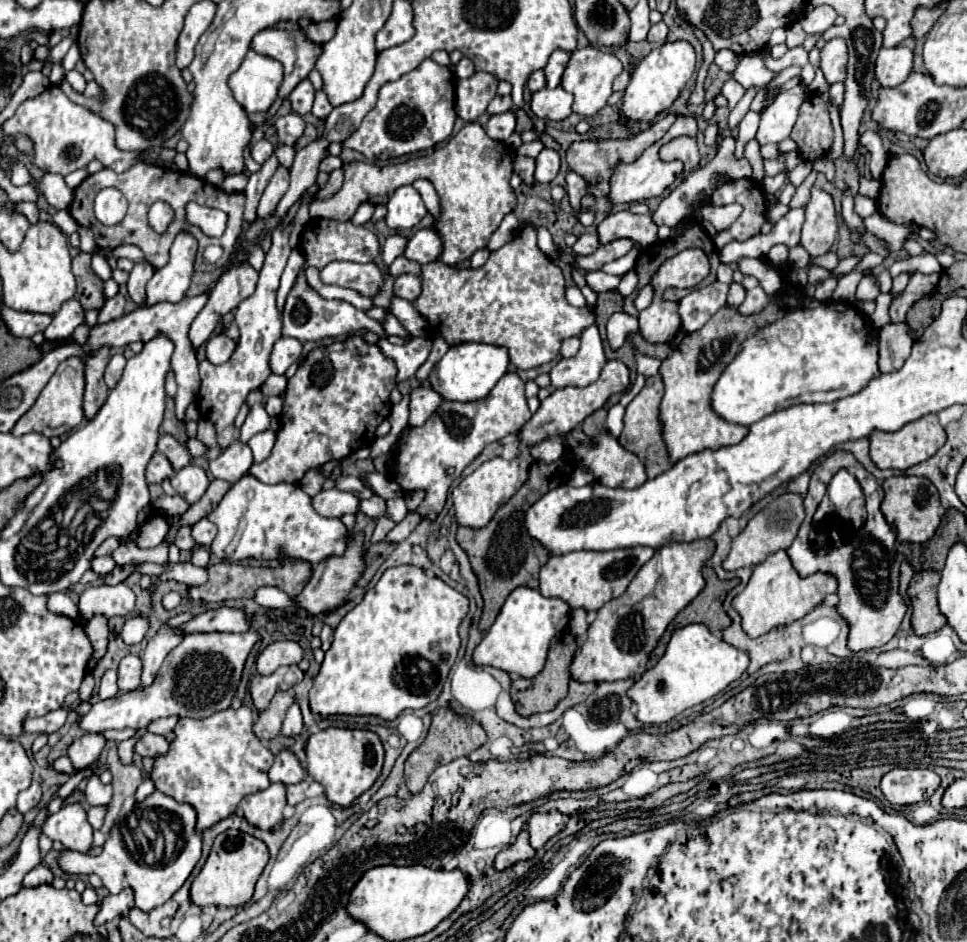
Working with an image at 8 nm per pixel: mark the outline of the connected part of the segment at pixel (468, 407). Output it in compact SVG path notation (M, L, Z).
M506 372L490 390L490 398L486 396L476 402L444 400L428 422L422 426L408 426L408 434L400 440L390 466L394 480L404 492L424 490L426 496L416 512L422 518L436 520L444 508L452 480L462 474L462 470L484 450L484 446L504 438L510 432L518 432L530 420L530 416L532 414L524 396L524 382L516 372Z

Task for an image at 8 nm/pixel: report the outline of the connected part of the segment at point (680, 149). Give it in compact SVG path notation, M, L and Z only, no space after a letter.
M676 138L671 140L659 151L659 156L665 162L665 156L676 156L676 158L684 158L684 170L692 172L694 168L698 168L700 164L700 154L698 154L698 146L694 138Z

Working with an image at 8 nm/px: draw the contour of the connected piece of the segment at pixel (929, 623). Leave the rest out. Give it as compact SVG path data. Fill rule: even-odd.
M924 570L914 574L908 594L912 602L912 628L916 634L930 634L946 624L944 614L940 614L936 602L936 586L940 582L940 572Z

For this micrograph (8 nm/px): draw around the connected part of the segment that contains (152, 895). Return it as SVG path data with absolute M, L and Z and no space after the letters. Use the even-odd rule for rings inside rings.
M158 792L158 808L170 810L172 814L178 814L182 818L182 826L184 826L182 832L184 832L186 844L176 856L174 856L174 842L170 842L170 844L166 844L162 858L158 858L154 864L146 864L144 858L134 858L134 844L124 844L124 840L118 840L118 826L112 826L110 838L106 840L106 844L98 856L80 854L80 852L72 852L72 850L68 850L68 854L66 854L66 850L64 850L62 858L60 858L62 870L64 872L68 870L68 874L92 874L92 872L98 874L110 894L118 894L124 888L132 888L134 896L136 896L134 898L136 908L140 908L144 912L162 906L164 902L168 902L172 898L174 892L178 892L182 888L182 884L186 882L186 878L198 864L198 860L202 856L202 836L196 832L196 810L192 810L192 806L180 804L174 798L168 798L166 794Z

